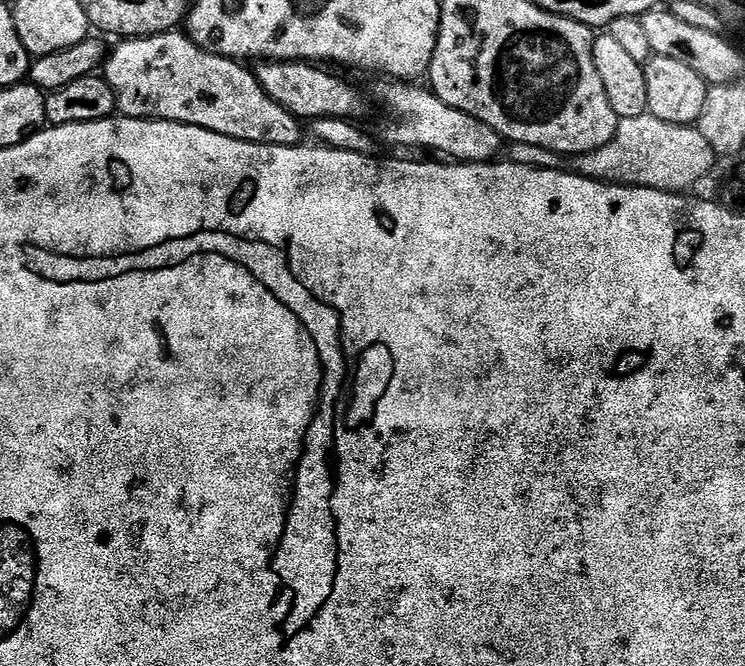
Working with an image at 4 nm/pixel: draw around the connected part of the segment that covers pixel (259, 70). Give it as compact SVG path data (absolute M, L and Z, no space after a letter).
M265 60L255 65L256 80L262 90L282 110L294 114L301 122L318 118L342 118L355 121L364 112L364 96L348 81L335 76L335 71L303 60Z

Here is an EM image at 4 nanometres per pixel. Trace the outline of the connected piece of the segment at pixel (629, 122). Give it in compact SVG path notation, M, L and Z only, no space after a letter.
M645 114L638 118L626 118L619 121L614 138L606 142L606 146L581 156L571 157L570 168L578 176L602 180L606 184L625 184L631 188L649 188L684 194L692 190L688 188L694 187L711 170L712 163L717 163L717 160L716 151L710 146L710 142L706 142L706 138L702 138L702 134L694 126L662 122L662 118Z

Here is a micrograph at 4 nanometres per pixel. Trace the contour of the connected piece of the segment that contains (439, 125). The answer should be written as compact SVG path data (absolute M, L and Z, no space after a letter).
M391 78L380 83L384 84L377 86L376 100L388 115L384 124L386 143L400 148L429 148L432 152L441 152L444 155L441 157L465 164L487 164L499 157L496 155L500 152L502 137L486 126L486 122L462 110L454 110L454 106L446 106L435 92L427 87L419 88L419 83Z

